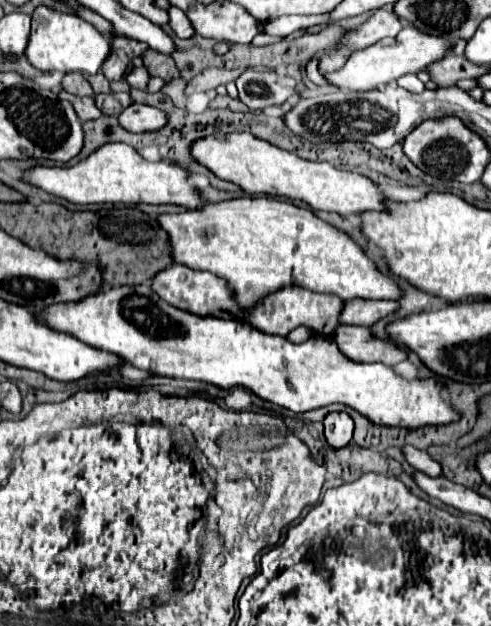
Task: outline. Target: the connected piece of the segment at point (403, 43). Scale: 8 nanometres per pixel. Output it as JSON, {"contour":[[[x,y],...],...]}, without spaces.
{"contour":[[[409,26],[403,28],[395,38],[385,38],[369,48],[363,48],[361,52],[353,52],[353,56],[349,56],[343,68],[339,68],[337,72],[325,72],[323,78],[327,80],[327,84],[339,90],[373,90],[383,84],[395,82],[405,74],[415,74],[425,70],[431,62],[449,54],[449,46],[451,44],[445,42],[443,38],[417,32],[415,28]]]}

